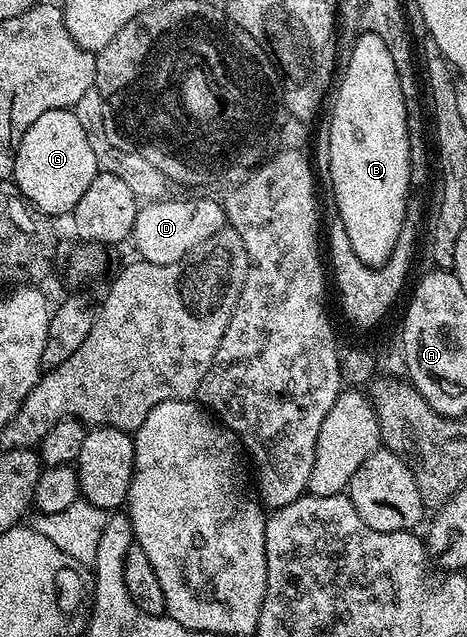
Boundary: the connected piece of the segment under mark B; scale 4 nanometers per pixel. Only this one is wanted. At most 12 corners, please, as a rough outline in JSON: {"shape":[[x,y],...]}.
{"shape":[[363,32],[332,97],[335,216],[368,268],[411,195],[407,110]]}

